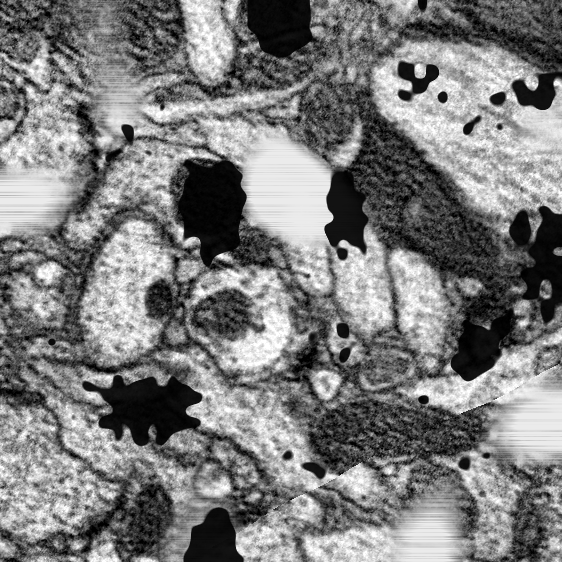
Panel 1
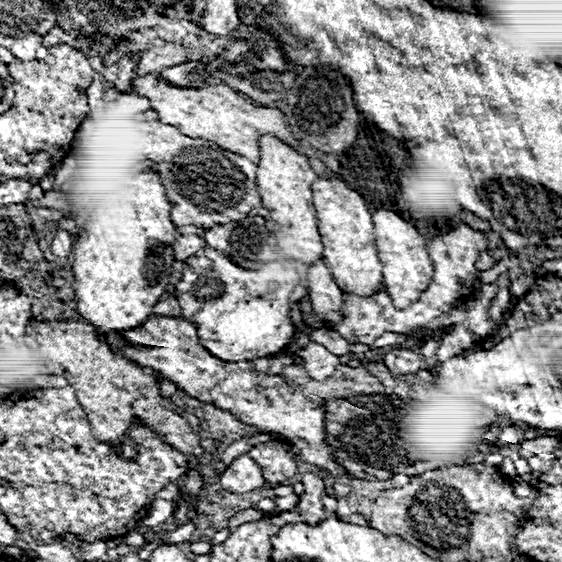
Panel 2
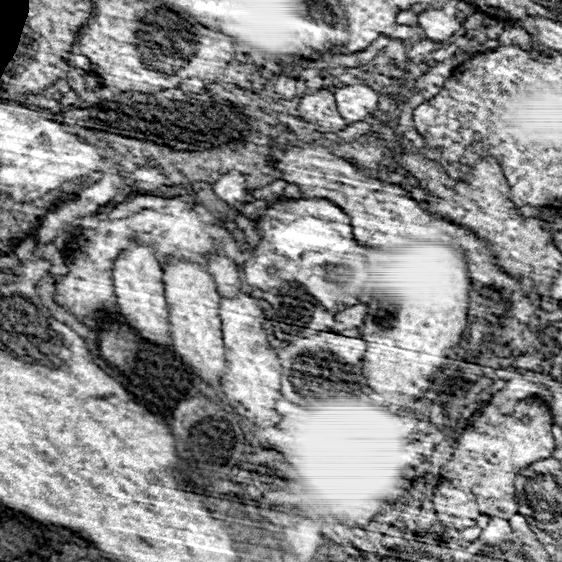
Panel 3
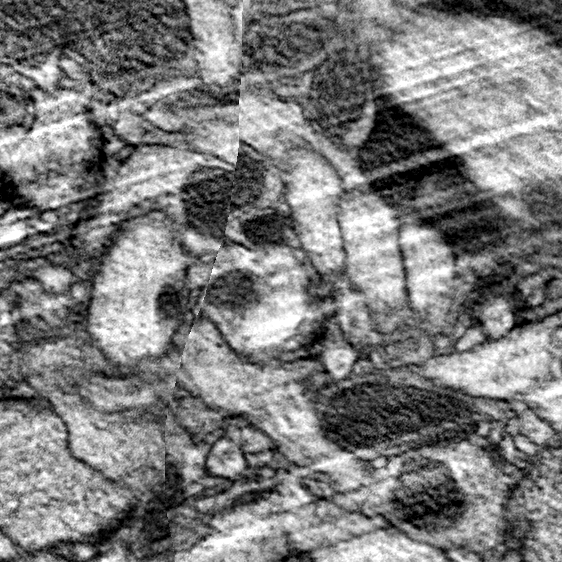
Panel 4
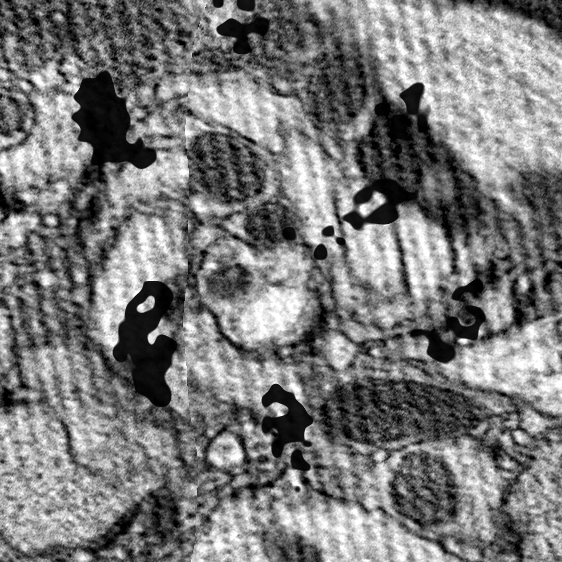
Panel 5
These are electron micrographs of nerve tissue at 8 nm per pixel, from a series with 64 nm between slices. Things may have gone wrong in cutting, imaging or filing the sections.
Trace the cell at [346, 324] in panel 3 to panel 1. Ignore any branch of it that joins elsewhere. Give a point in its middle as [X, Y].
[187, 270]

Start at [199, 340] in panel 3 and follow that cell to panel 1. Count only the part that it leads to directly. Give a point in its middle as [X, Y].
[364, 298]

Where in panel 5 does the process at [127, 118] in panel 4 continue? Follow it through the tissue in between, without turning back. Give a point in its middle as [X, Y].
[156, 143]

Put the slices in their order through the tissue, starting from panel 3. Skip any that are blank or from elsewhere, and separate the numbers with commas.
3, 2, 5, 4, 1

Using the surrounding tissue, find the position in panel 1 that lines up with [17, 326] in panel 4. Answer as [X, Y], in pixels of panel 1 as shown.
[7, 319]

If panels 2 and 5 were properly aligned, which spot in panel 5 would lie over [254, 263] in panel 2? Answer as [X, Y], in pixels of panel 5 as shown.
[274, 250]

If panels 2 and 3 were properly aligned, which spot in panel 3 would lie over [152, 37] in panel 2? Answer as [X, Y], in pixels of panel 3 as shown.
[369, 527]

